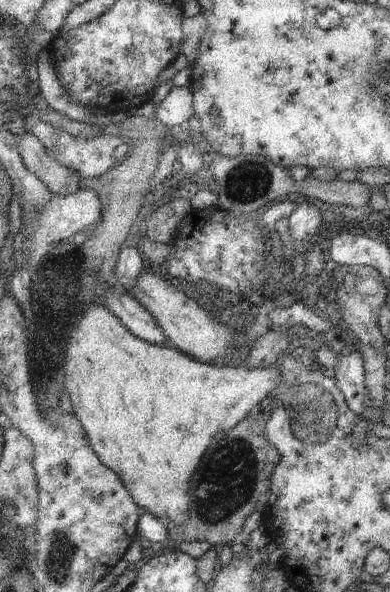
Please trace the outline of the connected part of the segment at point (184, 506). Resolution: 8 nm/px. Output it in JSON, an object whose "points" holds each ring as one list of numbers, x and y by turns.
{"points":[[91,304,87,306,87,313,81,317,77,329,71,333,71,349,68,348,67,358,67,391,71,393,70,397,73,401,75,414,81,419,82,425,92,439,96,452,100,455,101,461,104,461,109,468,113,468,123,479,126,486,130,489,132,496,136,499,142,513,152,513,162,522,172,521,174,524,181,526,186,524,190,515,187,513,189,509,189,479,193,477,193,473,197,471,197,465,201,463,199,457,207,451,211,439,217,433,227,433,237,425,244,417,247,417,249,411,254,405,257,405,268,393,274,393,283,386,282,374,278,365,269,368,230,368,223,366,211,366,202,364,197,360,189,357,180,350,175,349,172,345,159,345,137,336,125,325,125,322,115,314,107,305]]}

